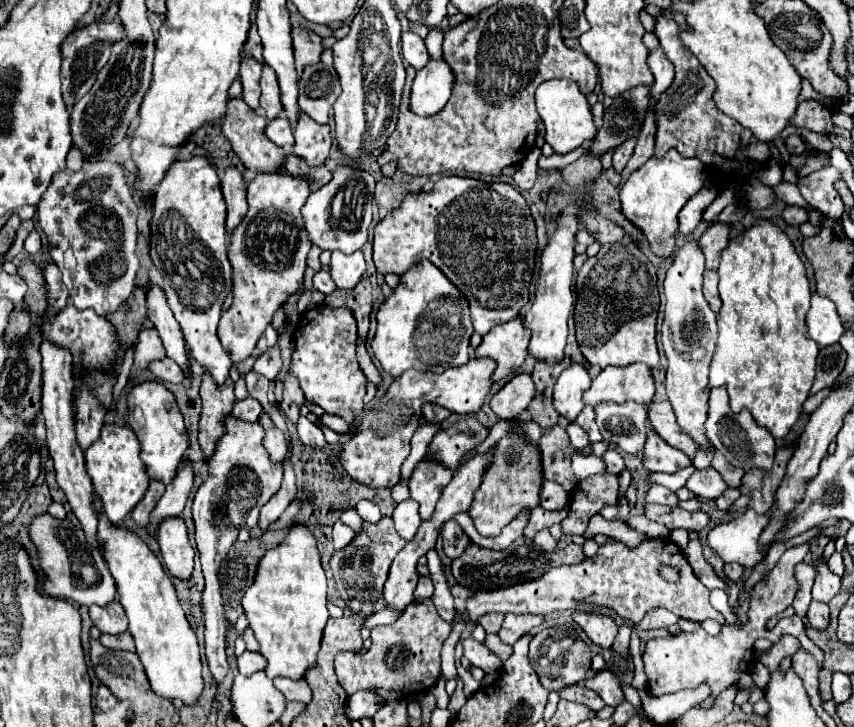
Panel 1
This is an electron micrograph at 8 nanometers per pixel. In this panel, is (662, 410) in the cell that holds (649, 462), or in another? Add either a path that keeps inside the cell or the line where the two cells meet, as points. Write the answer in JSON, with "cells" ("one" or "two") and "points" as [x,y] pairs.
{"cells":"two","points":[[648,428],[654,429],[670,446],[685,452],[686,456],[691,459]]}

